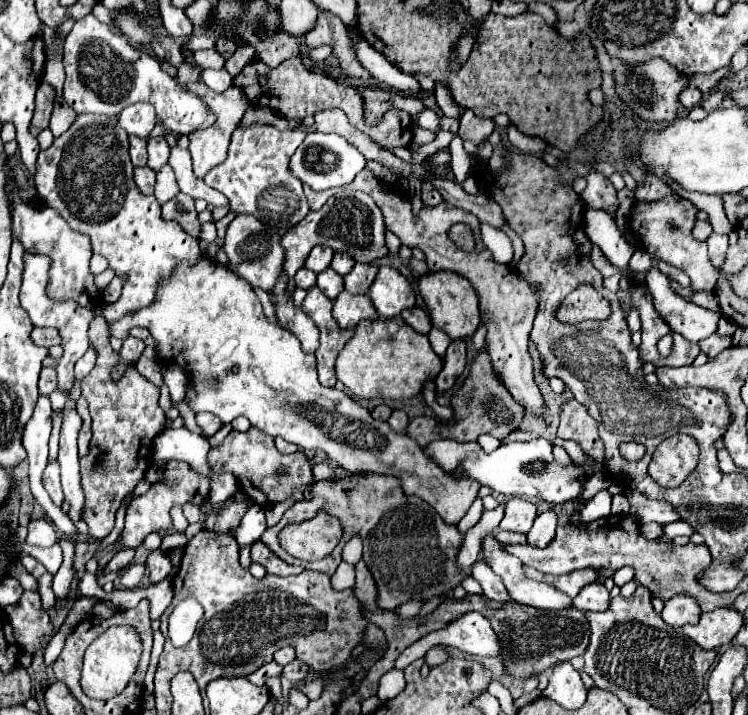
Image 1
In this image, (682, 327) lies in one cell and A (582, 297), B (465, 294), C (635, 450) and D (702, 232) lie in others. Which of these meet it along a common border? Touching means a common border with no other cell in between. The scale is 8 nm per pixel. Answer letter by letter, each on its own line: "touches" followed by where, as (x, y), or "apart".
A: apart
B: apart
C: apart
D: apart

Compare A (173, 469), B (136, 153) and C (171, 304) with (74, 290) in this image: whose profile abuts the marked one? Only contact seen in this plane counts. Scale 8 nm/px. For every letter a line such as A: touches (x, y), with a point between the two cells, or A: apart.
A: apart
B: apart
C: apart

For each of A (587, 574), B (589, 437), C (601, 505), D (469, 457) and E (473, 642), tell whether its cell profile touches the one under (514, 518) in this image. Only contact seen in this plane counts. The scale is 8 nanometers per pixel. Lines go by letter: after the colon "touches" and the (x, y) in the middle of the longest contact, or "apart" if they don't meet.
A: apart
B: apart
C: apart
D: touches (522, 496)
E: apart

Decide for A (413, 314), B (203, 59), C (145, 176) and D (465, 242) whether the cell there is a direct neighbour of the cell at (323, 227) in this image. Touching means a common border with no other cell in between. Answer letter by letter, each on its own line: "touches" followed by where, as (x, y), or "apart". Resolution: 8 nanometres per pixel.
A: apart
B: apart
C: apart
D: apart

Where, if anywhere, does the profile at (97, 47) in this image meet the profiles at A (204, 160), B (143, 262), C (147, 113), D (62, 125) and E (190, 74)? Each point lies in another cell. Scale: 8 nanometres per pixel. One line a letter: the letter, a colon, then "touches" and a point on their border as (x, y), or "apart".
A: touches (206, 106)
B: touches (97, 114)
C: touches (142, 102)
D: touches (69, 106)
E: touches (179, 82)

